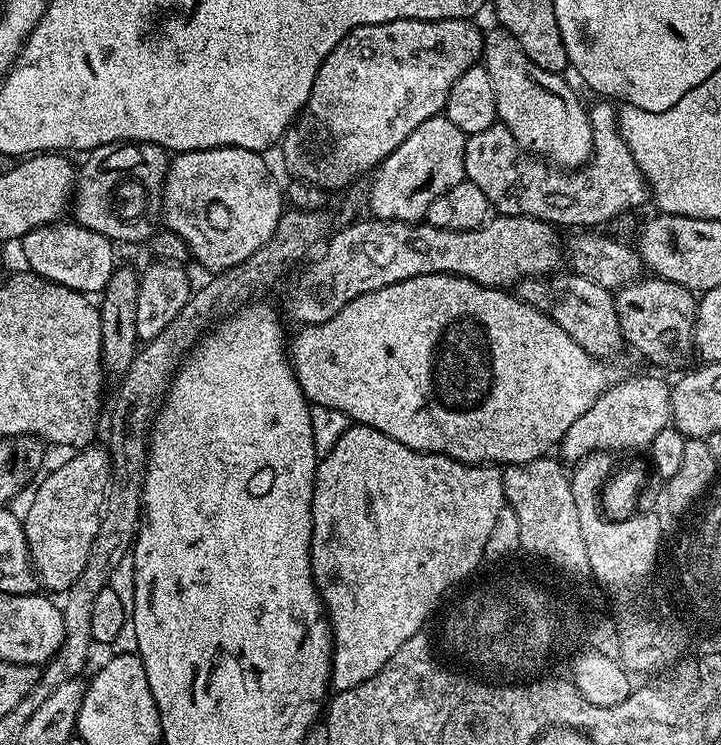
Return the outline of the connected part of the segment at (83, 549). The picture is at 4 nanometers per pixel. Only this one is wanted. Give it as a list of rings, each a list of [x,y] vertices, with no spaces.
[[[96,447],[73,451],[65,464],[58,465],[37,486],[28,509],[22,512],[32,564],[39,583],[43,587],[45,584],[49,593],[67,593],[68,588],[78,582],[78,574],[86,567],[86,558],[90,558],[94,534],[98,534],[104,495],[108,493],[108,481],[112,478],[112,457],[107,447]]]

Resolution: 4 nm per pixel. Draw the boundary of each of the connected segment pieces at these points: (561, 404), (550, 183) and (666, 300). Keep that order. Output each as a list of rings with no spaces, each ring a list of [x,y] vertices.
[[[422,274],[414,278],[406,278],[402,282],[394,282],[390,286],[382,286],[382,290],[370,290],[342,306],[334,318],[321,324],[309,324],[299,329],[300,333],[290,340],[290,359],[292,369],[304,391],[304,397],[318,406],[334,406],[334,410],[342,410],[352,424],[365,424],[390,438],[394,442],[402,442],[402,446],[410,446],[415,452],[427,452],[433,456],[446,456],[449,460],[459,460],[461,464],[479,464],[481,466],[507,466],[509,464],[525,464],[549,455],[548,452],[557,447],[563,440],[566,430],[594,406],[596,399],[615,384],[625,379],[618,365],[607,359],[591,356],[562,330],[545,312],[534,310],[519,295],[502,288],[487,288],[465,276],[442,274]]]
[[[596,102],[588,108],[588,118],[592,121],[592,158],[580,168],[561,170],[533,153],[521,148],[510,134],[510,130],[499,122],[486,126],[486,130],[471,133],[464,141],[464,175],[474,182],[482,194],[486,194],[489,205],[501,216],[529,216],[535,220],[545,220],[547,224],[561,226],[569,224],[572,230],[592,230],[596,224],[608,224],[615,216],[636,208],[650,196],[650,189],[642,170],[638,170],[638,162],[634,162],[634,154],[630,154],[630,146],[620,133],[616,121],[617,109],[608,102]]]
[[[641,278],[619,289],[615,298],[618,326],[629,349],[637,348],[652,364],[680,364],[693,351],[698,300],[688,288],[669,280]]]

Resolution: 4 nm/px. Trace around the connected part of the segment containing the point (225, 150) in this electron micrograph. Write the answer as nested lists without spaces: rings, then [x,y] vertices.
[[[222,147],[204,148],[198,151],[177,153],[169,161],[167,180],[164,183],[163,190],[163,206],[161,208],[163,225],[165,226],[165,229],[172,230],[183,238],[191,253],[191,257],[194,260],[197,259],[202,265],[210,269],[210,272],[228,271],[230,268],[234,268],[241,264],[241,262],[248,260],[261,248],[261,246],[265,245],[266,242],[270,240],[274,234],[274,230],[277,229],[277,224],[284,211],[284,194],[281,185],[279,188],[264,158],[265,157],[261,153],[246,150],[245,148]]]

